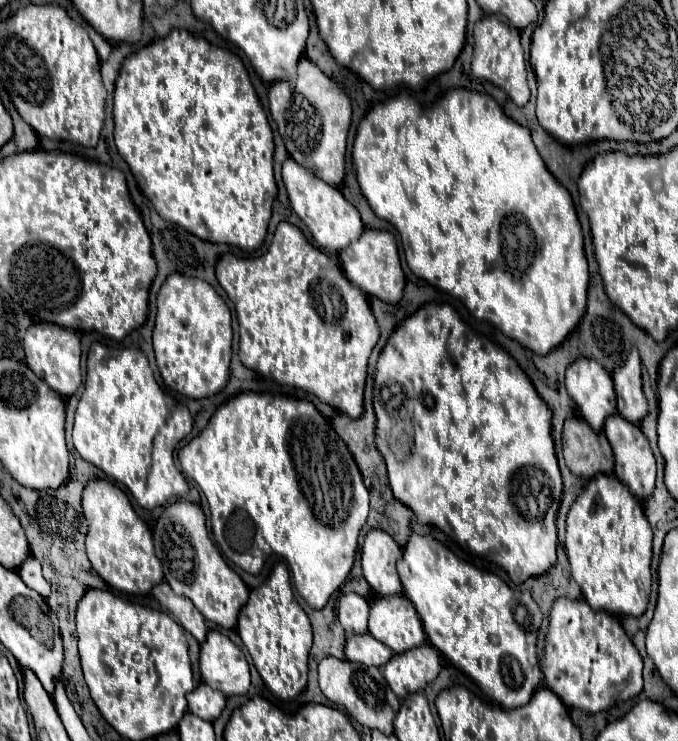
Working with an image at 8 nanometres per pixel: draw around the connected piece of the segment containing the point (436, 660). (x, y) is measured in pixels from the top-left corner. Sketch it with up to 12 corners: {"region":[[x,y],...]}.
{"region":[[432,646],[394,654],[384,678],[398,698],[420,692],[440,672]]}

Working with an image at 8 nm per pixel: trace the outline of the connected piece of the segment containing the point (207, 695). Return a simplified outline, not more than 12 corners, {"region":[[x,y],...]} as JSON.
{"region":[[200,684],[188,694],[188,710],[208,722],[218,718],[226,696]]}

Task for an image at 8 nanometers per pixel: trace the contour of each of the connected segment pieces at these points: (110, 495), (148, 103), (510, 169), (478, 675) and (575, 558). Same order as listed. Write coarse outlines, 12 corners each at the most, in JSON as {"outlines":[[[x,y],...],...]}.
{"outlines":[[[116,484],[82,494],[86,554],[104,582],[164,580],[152,532]],[[130,54],[114,142],[166,220],[260,248],[272,130],[242,60]],[[406,93],[356,178],[418,278],[536,354],[586,310],[572,196],[492,96]],[[412,534],[398,562],[430,642],[502,708],[542,678],[542,616]],[[596,476],[566,518],[590,608],[640,616],[652,528],[636,496]]]}

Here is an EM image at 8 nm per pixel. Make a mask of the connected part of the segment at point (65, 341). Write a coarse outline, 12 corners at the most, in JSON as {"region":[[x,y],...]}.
{"region":[[36,322],[24,336],[28,368],[68,398],[82,386],[80,338]]}

